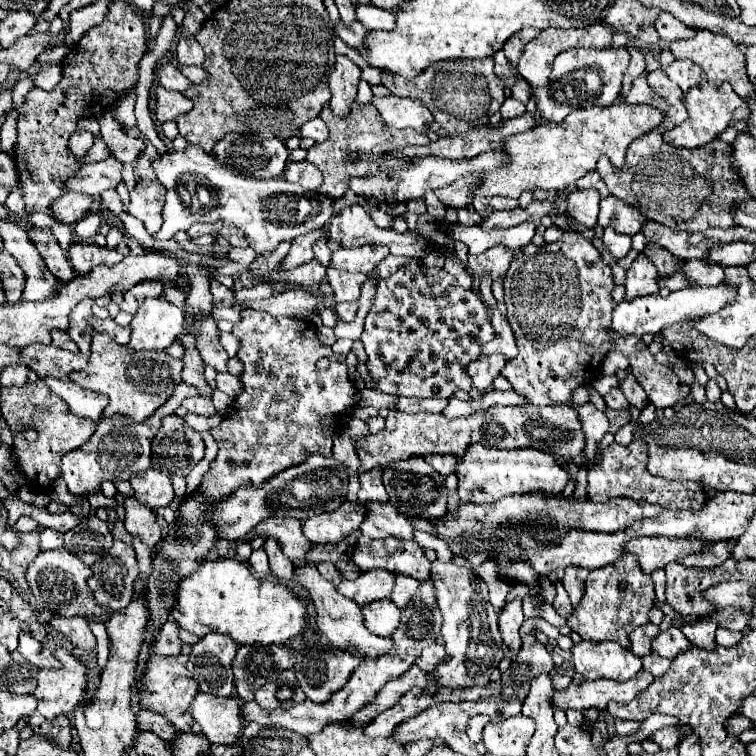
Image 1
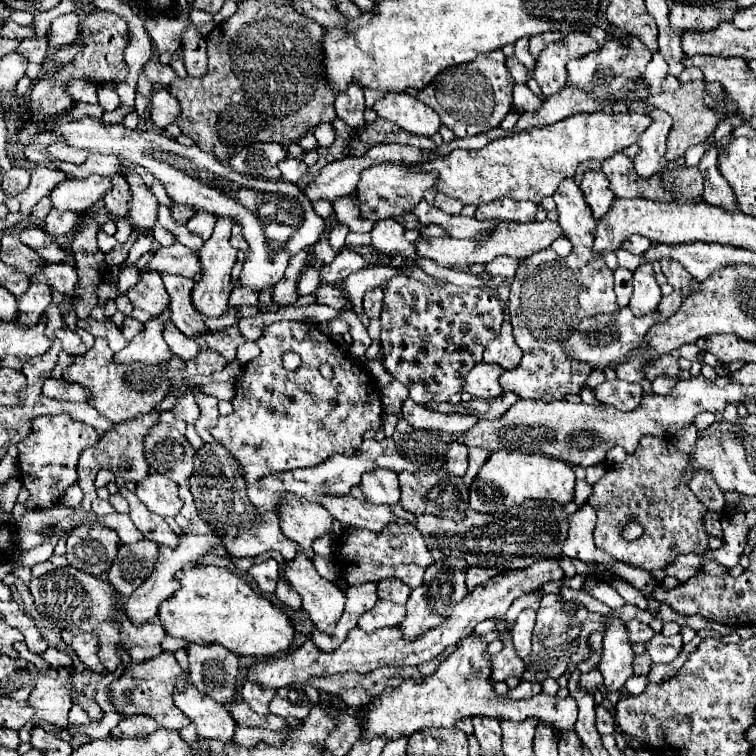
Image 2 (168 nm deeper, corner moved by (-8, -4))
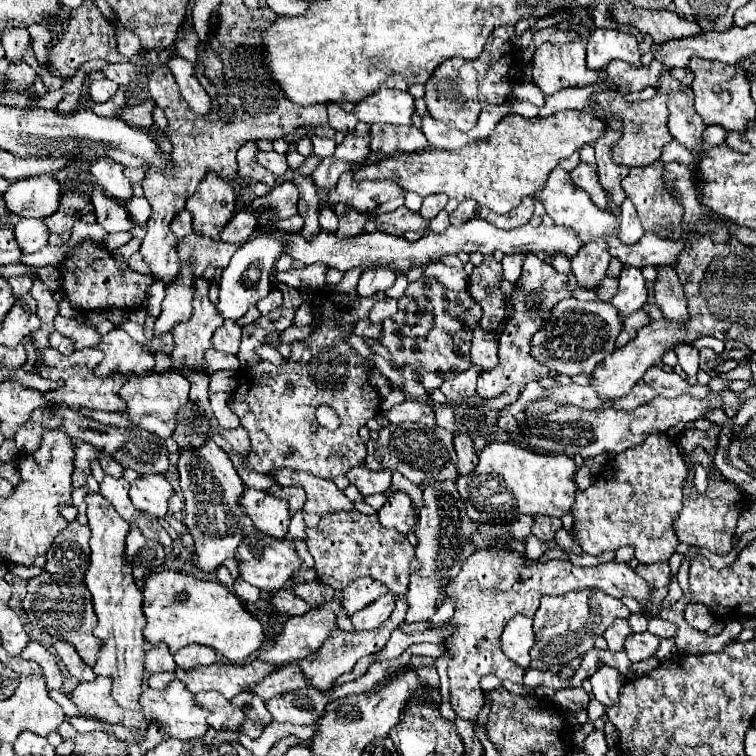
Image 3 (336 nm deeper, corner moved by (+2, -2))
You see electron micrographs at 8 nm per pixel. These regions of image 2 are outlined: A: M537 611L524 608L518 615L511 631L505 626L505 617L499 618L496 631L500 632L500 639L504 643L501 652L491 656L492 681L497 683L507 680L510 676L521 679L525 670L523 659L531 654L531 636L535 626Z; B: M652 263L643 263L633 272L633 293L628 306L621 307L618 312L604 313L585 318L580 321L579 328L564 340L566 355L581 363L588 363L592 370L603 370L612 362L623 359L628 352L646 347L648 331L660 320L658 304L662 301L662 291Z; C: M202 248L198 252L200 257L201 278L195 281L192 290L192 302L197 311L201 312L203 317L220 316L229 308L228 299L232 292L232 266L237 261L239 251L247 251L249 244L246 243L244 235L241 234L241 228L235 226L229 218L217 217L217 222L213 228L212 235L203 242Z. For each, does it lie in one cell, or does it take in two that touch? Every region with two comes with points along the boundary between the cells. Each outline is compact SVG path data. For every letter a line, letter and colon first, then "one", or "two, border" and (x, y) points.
A: two, border (511, 631), (510, 638), (515, 653), (523, 658)
B: two, border (628, 306), (635, 315), (644, 315), (654, 308), (656, 309)
C: two, border (234, 226), (230, 230), (228, 240), (238, 251)

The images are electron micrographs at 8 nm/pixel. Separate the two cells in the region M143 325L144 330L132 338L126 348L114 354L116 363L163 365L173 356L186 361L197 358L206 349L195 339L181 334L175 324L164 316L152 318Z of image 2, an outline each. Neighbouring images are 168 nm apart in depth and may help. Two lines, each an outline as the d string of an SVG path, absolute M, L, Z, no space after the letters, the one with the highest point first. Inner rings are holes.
M161 316L144 323L144 330L132 338L126 348L114 354L114 361L124 365L163 365L170 360L175 355L164 340L165 321Z
M166 319L165 321L163 335L166 344L168 344L173 354L186 361L197 358L199 354L206 349L205 347L198 345L198 341L195 339L190 339L181 334L170 319Z

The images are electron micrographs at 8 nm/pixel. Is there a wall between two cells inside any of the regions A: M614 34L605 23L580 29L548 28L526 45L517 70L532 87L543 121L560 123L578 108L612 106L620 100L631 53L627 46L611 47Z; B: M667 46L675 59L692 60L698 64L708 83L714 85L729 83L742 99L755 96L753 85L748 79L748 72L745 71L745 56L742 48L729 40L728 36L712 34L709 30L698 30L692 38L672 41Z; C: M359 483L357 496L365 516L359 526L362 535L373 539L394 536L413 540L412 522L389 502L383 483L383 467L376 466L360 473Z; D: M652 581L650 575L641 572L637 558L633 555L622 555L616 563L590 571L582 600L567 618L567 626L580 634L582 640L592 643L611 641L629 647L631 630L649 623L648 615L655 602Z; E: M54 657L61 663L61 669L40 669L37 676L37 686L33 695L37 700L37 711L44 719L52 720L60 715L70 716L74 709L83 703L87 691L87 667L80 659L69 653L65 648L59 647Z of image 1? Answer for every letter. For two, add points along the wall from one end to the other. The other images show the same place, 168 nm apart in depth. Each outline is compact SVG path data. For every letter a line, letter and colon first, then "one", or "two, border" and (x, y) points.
A: two, border (610, 47), (574, 47), (565, 49), (554, 59), (547, 84), (535, 87), (532, 90)
B: one
C: two, border (388, 501), (371, 500), (361, 503)
D: one
E: one

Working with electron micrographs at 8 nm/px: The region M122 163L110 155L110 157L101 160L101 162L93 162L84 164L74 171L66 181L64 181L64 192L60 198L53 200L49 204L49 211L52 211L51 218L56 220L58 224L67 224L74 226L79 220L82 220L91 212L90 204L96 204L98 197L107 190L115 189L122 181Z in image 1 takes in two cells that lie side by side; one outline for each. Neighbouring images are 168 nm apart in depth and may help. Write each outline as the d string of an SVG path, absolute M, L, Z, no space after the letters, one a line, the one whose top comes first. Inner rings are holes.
M112 155L101 162L84 164L64 181L64 191L78 192L98 200L104 192L120 184L122 168L122 163Z
M64 191L60 198L49 204L49 211L52 211L51 218L58 224L74 226L91 212L90 204L96 204L97 200L92 196L80 195L78 192Z

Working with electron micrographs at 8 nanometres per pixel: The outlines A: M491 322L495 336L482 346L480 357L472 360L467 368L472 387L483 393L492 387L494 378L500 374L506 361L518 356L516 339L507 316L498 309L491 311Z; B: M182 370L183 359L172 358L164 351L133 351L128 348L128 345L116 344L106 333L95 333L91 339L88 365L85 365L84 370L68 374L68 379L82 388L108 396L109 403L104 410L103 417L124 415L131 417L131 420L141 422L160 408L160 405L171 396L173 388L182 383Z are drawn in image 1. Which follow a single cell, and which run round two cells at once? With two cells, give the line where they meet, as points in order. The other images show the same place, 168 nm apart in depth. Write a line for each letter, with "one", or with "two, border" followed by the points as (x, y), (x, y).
A: two, border (481, 355), (496, 352), (500, 353), (507, 360)
B: one

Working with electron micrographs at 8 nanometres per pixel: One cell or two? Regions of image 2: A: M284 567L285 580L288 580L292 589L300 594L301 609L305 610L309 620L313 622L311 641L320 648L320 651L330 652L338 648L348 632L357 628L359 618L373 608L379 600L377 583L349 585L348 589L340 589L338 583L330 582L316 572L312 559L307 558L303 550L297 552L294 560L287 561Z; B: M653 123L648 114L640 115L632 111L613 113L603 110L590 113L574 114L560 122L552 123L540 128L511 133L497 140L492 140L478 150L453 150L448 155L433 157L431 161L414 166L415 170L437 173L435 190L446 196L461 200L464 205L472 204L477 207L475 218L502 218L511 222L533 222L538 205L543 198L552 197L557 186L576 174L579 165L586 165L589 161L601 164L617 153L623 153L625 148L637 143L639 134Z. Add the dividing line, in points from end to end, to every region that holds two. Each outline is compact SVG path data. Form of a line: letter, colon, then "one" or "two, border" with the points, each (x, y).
A: two, border (344, 590), (346, 598), (343, 609), (335, 621), (332, 632), (329, 634), (314, 628)
B: two, border (537, 205), (528, 200), (519, 200), (505, 196), (482, 203), (477, 207)

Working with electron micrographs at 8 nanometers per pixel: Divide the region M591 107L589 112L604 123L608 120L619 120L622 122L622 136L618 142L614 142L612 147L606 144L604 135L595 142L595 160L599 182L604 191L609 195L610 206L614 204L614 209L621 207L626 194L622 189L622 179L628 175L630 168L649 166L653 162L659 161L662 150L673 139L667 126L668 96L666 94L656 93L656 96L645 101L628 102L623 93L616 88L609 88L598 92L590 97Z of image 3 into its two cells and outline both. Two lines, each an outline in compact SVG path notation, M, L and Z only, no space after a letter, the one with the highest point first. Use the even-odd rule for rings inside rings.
M611 87L594 94L590 100L589 112L596 118L603 120L604 123L607 123L608 120L622 122L622 136L611 147L613 162L632 168L649 166L653 162L659 161L663 148L673 139L667 126L669 113L666 94L656 93L656 96L650 100L631 103L625 99L623 93Z
M604 135L598 138L598 141L594 145L595 160L597 174L599 176L599 182L604 188L604 191L609 195L610 206L614 204L614 209L621 207L626 194L622 189L622 179L628 175L629 166L623 166L616 164L612 160L611 147L606 144L606 138Z

